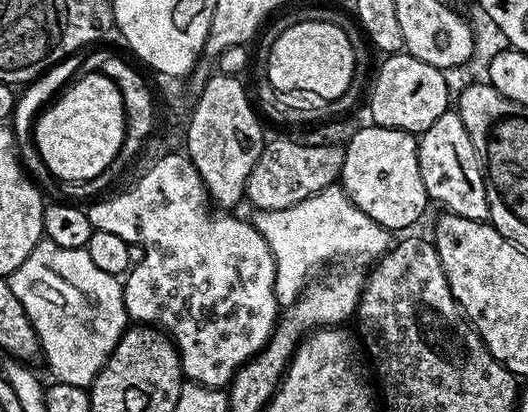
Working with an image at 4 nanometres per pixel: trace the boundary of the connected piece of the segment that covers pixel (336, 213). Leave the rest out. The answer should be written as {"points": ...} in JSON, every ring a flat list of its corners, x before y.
{"points":[[339,184,327,185,322,191,310,195,310,199,296,203,294,207,257,210,253,214,250,217,252,224,266,239,274,255,275,299,277,306,284,309,297,300,313,269,331,258,377,258,388,251,392,241,389,230,358,210]]}

